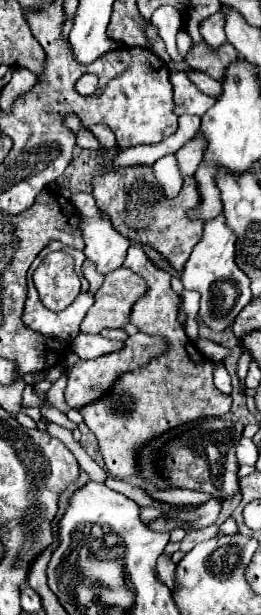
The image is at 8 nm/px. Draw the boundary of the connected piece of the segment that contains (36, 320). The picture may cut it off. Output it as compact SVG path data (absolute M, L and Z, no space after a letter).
M52 241L50 245L46 245L42 251L40 251L40 255L34 259L34 269L38 267L38 263L42 263L44 261L44 257L48 255L48 253L52 253L52 251L68 251L68 255L72 255L74 257L74 269L81 281L81 291L78 297L74 299L74 303L70 305L70 309L64 309L64 311L60 311L60 313L54 313L54 311L50 311L50 309L46 309L44 307L44 303L40 301L40 297L38 297L38 293L34 291L34 283L32 283L32 275L28 277L28 301L26 301L26 309L24 309L24 317L22 317L22 321L24 321L24 325L26 327L30 327L30 329L34 329L34 331L38 331L38 333L42 333L42 335L50 335L50 337L58 337L58 339L66 339L66 341L72 341L78 333L80 333L80 323L82 323L82 319L84 319L84 315L86 315L86 311L90 309L90 305L94 303L94 299L92 299L92 295L89 292L89 283L84 278L81 268L84 263L84 259L86 259L86 255L82 253L82 251L78 251L78 249L72 249L72 247L66 247L66 245L62 245L62 243L58 243L58 241Z

